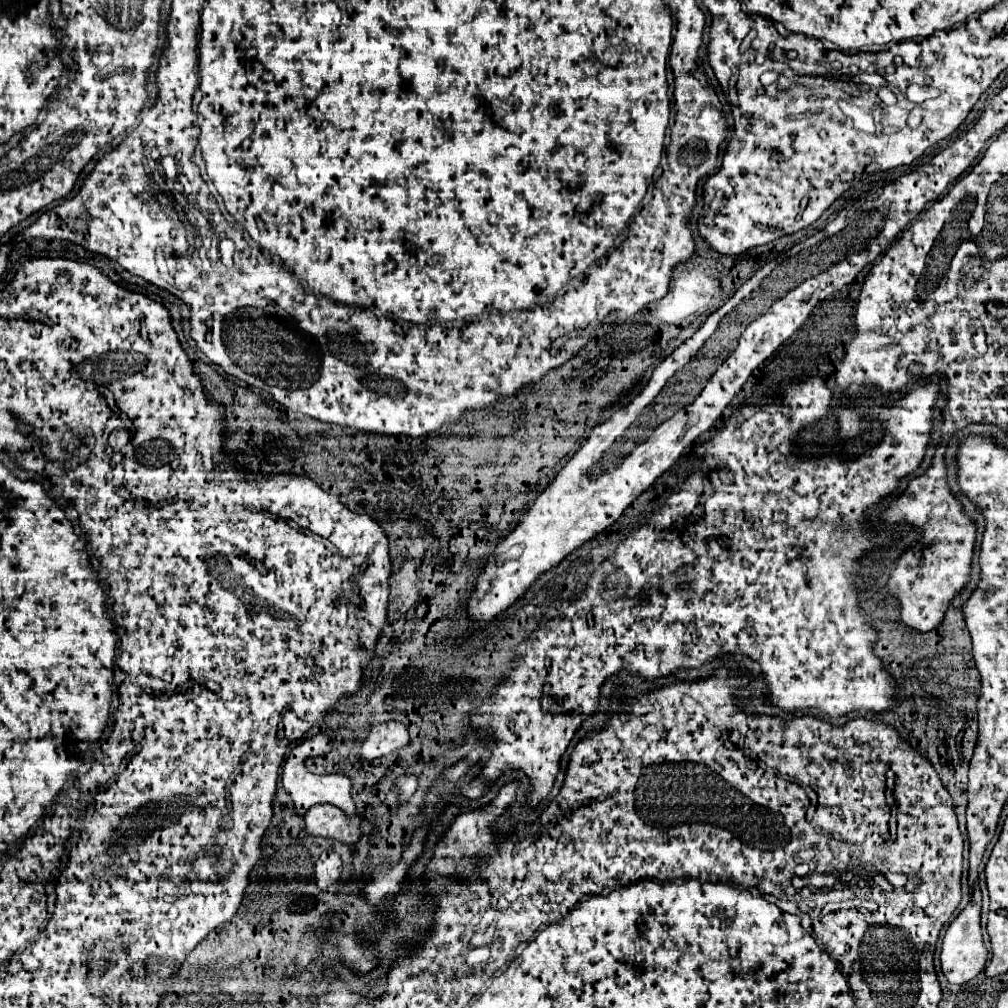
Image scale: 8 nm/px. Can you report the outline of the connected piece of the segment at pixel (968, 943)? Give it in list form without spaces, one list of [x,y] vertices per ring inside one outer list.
[[[975,893],[975,895],[977,897],[969,901],[967,909],[963,909],[947,927],[941,943],[941,971],[949,983],[957,983],[957,985],[967,983],[975,975],[979,975],[979,971],[983,971],[987,961],[987,947],[981,935],[981,893]]]

